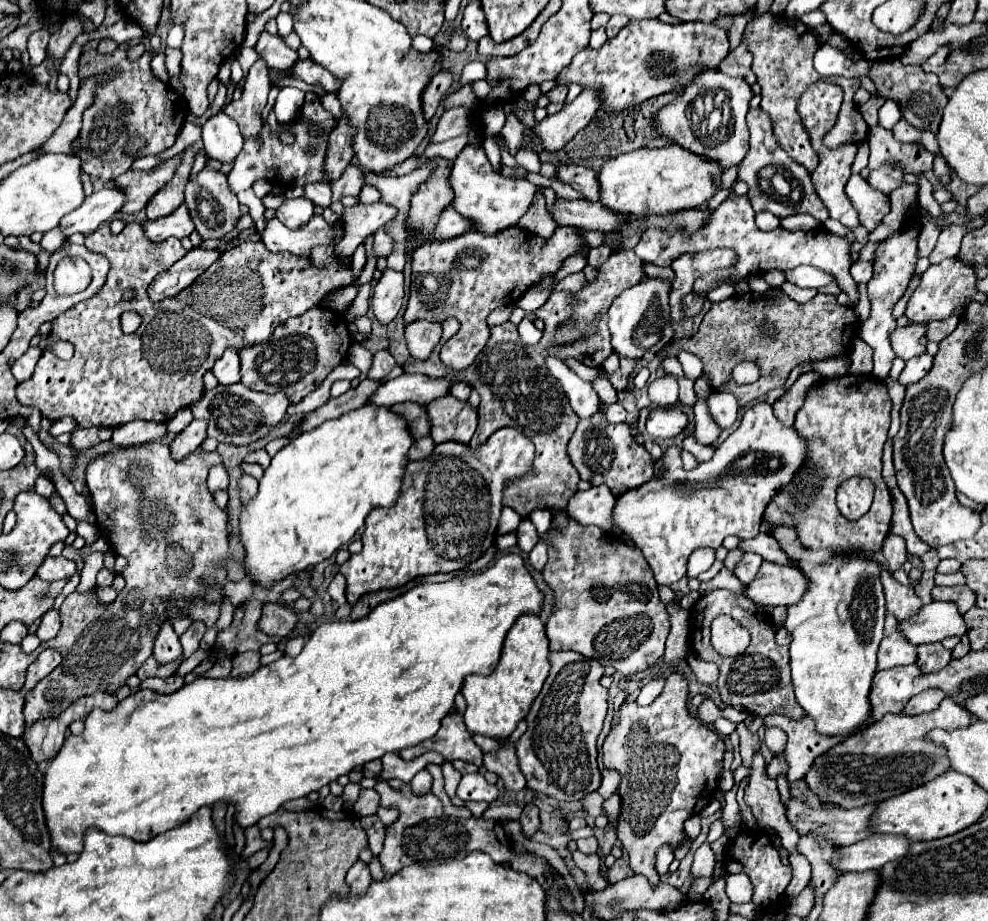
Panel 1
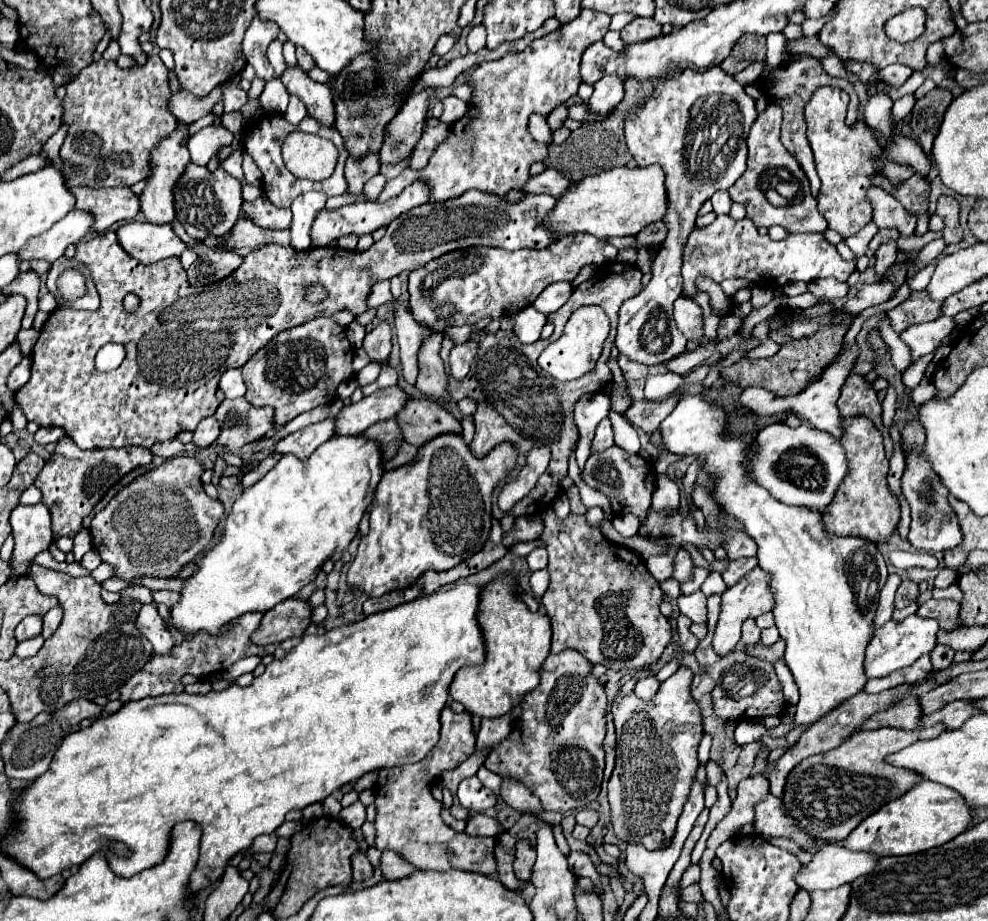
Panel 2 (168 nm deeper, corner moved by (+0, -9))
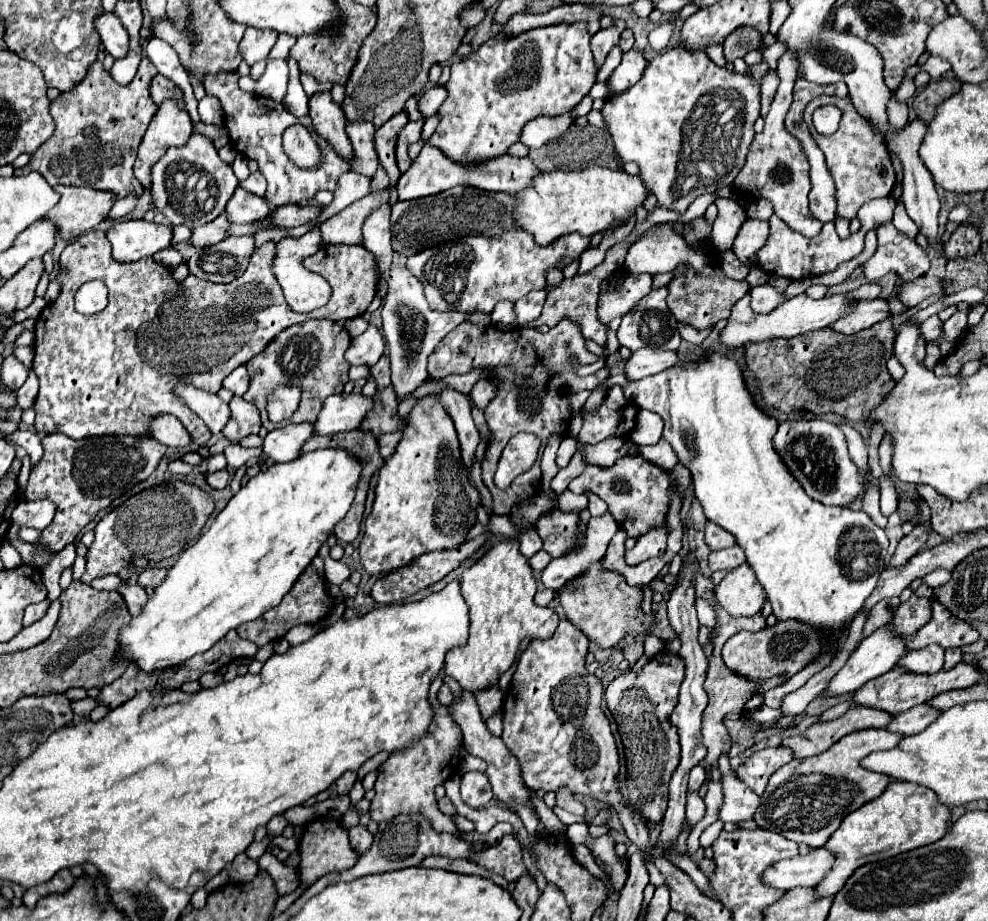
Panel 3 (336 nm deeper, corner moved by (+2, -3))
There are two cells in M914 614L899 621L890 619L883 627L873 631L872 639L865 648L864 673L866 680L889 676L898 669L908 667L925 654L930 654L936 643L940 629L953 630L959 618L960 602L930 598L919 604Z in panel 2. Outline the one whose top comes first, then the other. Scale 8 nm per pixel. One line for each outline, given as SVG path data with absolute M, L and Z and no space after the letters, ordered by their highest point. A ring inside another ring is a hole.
M930 598L919 604L915 615L937 621L940 629L953 630L959 618L960 602Z
M915 614L899 621L890 619L883 627L873 631L872 639L865 648L864 673L866 680L889 676L898 669L908 667L925 654L930 654L936 643L940 630L937 621L918 617Z

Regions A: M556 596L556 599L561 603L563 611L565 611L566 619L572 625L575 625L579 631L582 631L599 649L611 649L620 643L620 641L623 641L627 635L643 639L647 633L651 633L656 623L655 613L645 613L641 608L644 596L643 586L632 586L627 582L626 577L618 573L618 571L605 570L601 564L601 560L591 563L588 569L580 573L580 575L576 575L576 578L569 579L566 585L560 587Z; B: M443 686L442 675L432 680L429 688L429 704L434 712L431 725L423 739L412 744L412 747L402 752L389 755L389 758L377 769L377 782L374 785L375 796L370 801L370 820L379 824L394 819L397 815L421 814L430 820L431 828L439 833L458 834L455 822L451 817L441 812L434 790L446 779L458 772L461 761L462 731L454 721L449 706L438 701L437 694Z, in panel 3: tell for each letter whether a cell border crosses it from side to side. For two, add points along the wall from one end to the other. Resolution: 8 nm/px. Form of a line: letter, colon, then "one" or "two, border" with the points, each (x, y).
A: one
B: one

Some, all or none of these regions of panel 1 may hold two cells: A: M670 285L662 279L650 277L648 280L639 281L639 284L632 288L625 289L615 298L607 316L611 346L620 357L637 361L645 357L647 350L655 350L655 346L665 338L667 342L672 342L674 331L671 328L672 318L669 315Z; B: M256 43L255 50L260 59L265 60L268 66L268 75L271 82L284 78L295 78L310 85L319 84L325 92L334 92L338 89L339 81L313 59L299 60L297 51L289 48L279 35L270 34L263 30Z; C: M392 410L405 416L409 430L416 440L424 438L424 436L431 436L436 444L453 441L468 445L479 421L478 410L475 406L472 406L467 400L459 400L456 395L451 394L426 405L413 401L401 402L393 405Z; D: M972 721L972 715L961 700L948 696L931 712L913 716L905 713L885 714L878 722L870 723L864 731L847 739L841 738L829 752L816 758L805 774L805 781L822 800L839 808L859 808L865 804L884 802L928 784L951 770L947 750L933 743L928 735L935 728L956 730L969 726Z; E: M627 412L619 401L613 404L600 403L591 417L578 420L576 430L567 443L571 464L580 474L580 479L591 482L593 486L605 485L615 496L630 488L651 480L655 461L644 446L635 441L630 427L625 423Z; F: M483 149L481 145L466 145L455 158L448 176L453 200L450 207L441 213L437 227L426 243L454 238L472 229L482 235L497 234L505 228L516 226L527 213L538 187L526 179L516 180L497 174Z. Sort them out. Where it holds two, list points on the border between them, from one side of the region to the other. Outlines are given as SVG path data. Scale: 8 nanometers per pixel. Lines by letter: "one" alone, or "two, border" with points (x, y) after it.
A: one
B: two, border (297, 58), (285, 70), (268, 68)
C: two, border (426, 405), (425, 407), (431, 421), (430, 435)
D: one
E: two, border (608, 405), (605, 416), (610, 421), (624, 422)
F: two, border (450, 207), (460, 215), (463, 215), (472, 224), (473, 228)

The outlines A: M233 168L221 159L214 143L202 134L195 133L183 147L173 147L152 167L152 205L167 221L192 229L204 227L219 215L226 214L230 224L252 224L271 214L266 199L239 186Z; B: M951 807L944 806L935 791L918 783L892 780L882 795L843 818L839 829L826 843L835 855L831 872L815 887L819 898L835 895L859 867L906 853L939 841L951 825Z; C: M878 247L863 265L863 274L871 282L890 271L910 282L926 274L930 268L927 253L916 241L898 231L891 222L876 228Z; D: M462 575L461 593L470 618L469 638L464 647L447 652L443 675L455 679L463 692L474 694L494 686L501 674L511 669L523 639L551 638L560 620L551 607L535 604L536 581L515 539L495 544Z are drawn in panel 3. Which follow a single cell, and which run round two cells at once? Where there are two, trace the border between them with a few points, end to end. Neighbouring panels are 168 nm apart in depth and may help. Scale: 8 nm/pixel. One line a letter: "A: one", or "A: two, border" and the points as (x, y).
A: two, border (238, 185), (227, 200), (226, 206), (223, 209), (224, 213)
B: one
C: one
D: one

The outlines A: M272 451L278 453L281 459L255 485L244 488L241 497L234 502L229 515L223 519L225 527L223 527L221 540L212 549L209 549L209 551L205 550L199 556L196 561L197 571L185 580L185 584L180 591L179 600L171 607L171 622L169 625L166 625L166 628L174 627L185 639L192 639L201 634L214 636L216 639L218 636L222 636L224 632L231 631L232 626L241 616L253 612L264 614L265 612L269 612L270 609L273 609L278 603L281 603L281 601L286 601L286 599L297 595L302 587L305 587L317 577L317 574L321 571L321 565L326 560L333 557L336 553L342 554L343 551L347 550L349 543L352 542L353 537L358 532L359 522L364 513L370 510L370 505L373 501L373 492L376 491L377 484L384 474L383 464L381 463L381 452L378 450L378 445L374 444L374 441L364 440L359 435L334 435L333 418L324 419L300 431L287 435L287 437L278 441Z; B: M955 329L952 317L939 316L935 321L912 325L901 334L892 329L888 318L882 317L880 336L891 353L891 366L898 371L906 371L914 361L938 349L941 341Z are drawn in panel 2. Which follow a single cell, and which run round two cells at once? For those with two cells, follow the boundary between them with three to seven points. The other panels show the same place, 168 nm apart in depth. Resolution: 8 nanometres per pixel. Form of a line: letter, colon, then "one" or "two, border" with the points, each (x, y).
A: two, border (334, 436), (323, 442), (305, 460), (301, 460), (291, 453), (281, 456)
B: two, border (900, 334), (900, 338), (910, 348), (911, 356), (914, 360)

